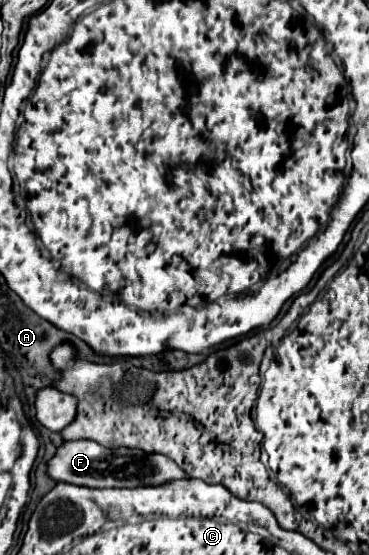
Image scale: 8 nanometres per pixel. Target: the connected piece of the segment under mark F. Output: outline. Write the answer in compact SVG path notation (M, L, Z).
M66 441L54 459L48 461L48 473L56 481L84 485L84 487L150 487L164 485L178 479L190 479L170 457L148 455L140 449L108 449L94 441Z

